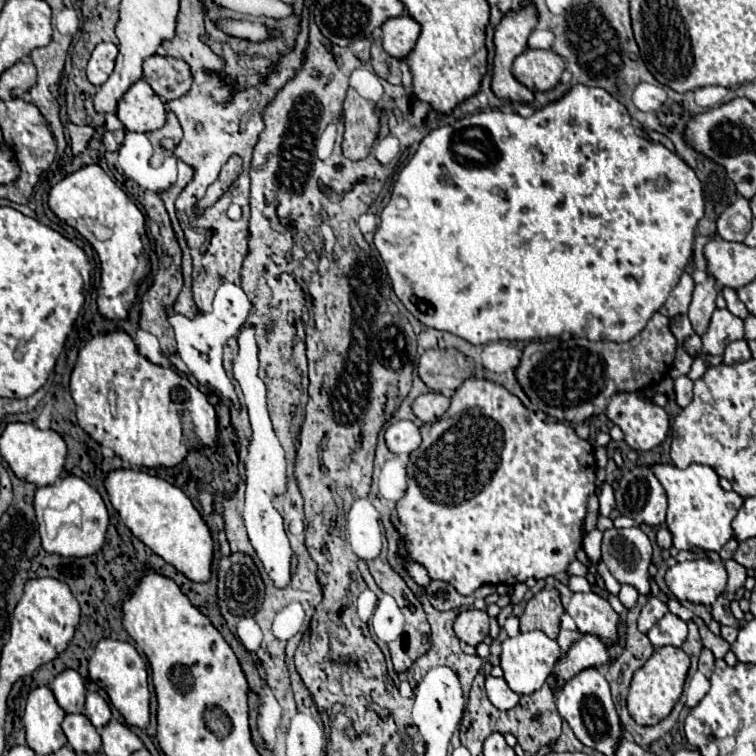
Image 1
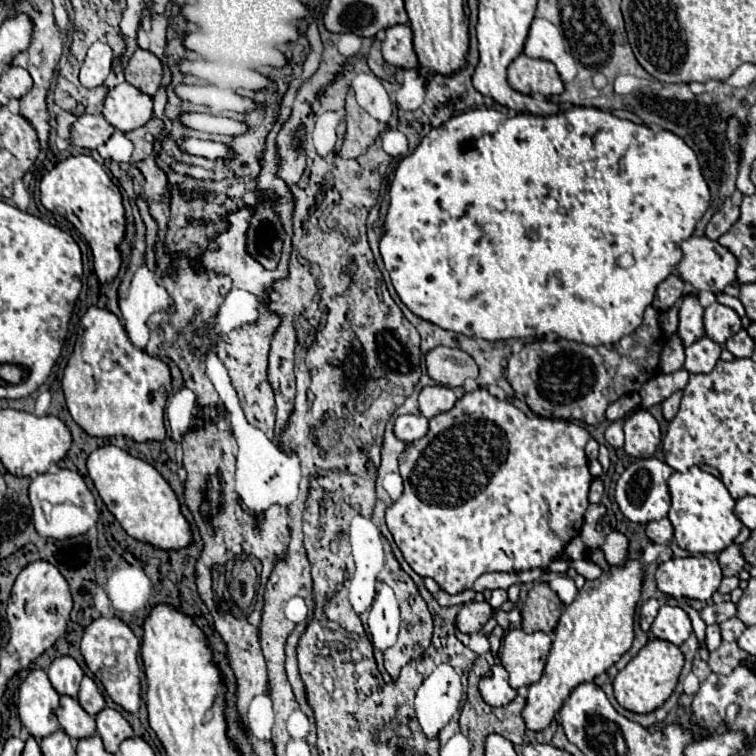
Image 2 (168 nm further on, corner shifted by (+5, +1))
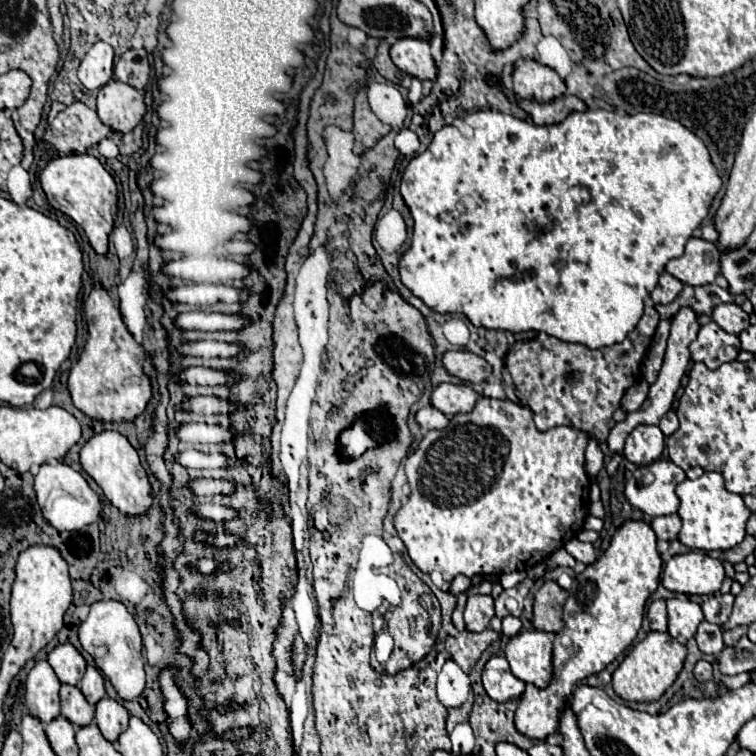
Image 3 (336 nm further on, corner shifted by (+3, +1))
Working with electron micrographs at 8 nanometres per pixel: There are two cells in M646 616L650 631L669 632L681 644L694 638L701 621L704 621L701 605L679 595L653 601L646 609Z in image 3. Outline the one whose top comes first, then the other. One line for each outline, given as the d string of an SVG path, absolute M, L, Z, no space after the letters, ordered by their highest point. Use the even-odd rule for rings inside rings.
M676 595L666 600L668 611L668 632L679 643L686 644L694 638L704 613L701 605L689 600L687 596Z
M665 599L650 603L649 608L646 609L646 616L649 620L650 631L668 632L668 611Z

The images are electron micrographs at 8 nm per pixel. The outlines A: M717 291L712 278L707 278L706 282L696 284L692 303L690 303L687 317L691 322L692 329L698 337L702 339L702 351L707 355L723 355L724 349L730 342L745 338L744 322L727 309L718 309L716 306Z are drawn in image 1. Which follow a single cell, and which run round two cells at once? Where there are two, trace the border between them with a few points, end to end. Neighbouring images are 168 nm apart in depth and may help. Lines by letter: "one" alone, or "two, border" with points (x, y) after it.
A: two, border (716, 307), (711, 313), (707, 329), (702, 336)

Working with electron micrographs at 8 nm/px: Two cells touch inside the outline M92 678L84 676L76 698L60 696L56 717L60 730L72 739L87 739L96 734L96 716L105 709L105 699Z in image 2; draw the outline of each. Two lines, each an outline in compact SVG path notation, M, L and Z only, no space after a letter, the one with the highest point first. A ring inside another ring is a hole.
M84 676L81 680L80 689L76 698L81 708L90 717L96 718L97 714L105 709L105 699L103 697L93 679Z
M60 696L60 706L57 708L56 717L60 730L63 730L73 743L96 734L96 718L90 717L81 708L77 698Z

